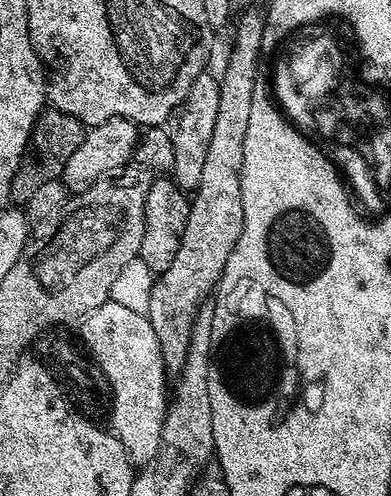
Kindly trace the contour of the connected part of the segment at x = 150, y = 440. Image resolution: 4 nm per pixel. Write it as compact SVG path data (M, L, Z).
M111 300L90 311L89 315L80 322L79 329L81 342L92 355L95 364L106 375L112 388L111 432L115 433L122 443L133 466L143 467L158 455L164 416L168 414L170 404L170 371L164 366L158 335L154 335L154 327L150 327L147 316L130 311L129 308L122 307L121 304Z

